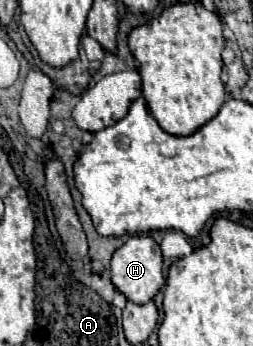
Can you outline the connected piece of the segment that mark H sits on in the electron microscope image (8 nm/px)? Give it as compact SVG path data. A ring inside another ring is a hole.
M147 234L129 236L129 240L113 252L113 258L111 258L111 280L113 280L115 288L121 294L127 296L127 300L131 300L135 304L149 302L159 292L159 288L165 284L165 278L163 278L163 256L161 256L159 244Z

